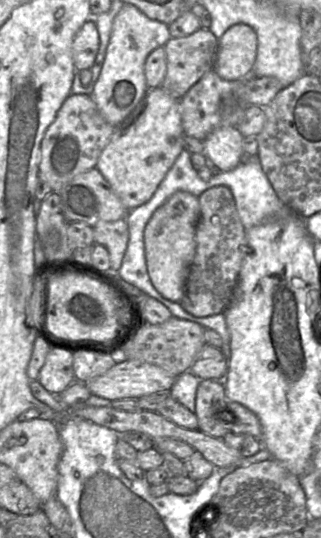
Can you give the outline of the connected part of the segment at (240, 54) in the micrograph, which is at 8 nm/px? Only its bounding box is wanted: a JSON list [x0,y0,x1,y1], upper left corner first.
[214,24,258,81]

